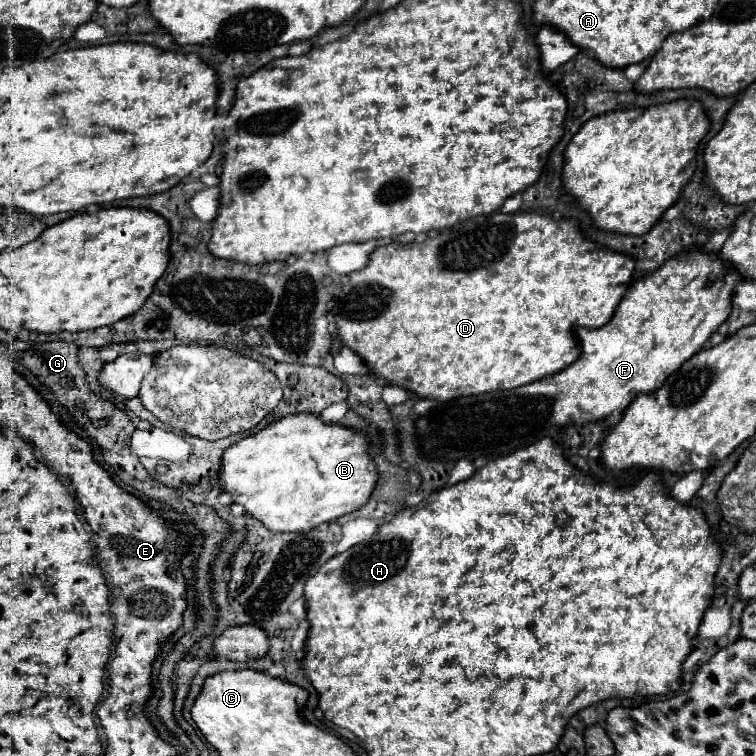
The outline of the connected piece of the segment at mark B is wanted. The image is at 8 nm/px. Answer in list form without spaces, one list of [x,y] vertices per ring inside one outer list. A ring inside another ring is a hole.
[[[310,412],[288,414],[224,452],[220,484],[268,530],[308,532],[368,502],[380,478],[368,448],[368,438],[354,428],[324,422]]]

